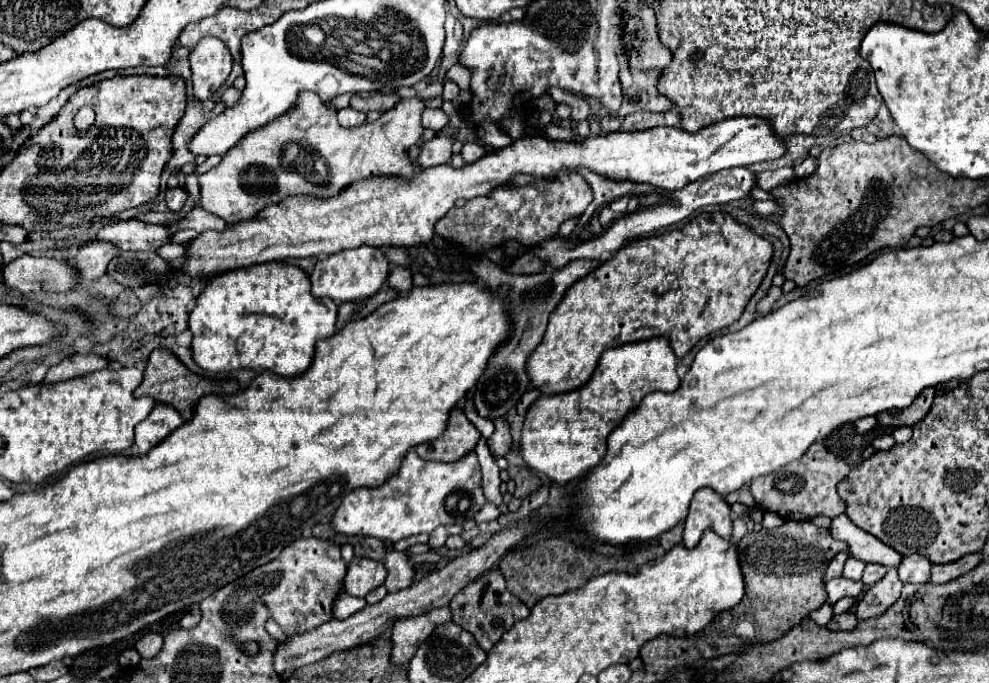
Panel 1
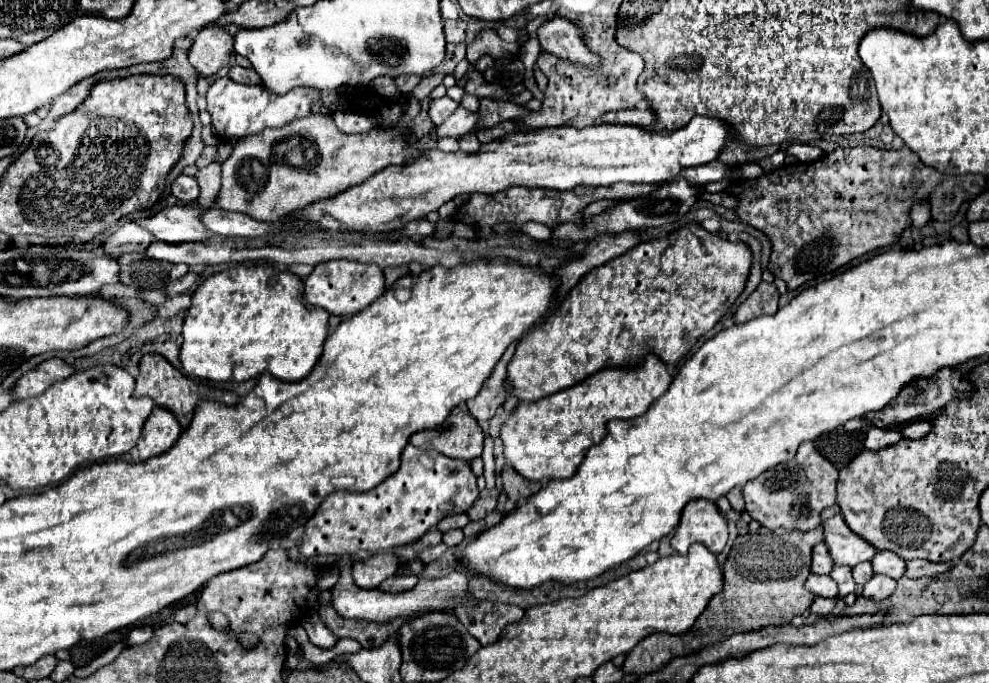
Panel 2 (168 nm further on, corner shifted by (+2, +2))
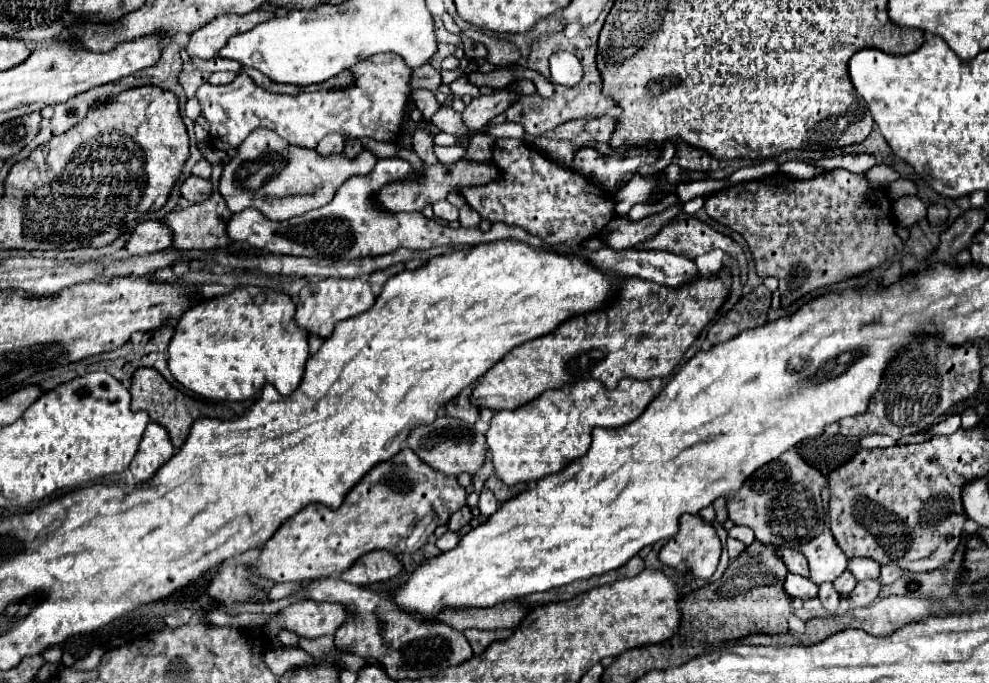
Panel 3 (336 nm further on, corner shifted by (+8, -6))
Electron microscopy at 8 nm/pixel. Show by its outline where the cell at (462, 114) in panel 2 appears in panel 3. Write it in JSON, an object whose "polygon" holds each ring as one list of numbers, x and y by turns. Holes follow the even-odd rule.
{"polygon":[[497,89,493,95,481,95,465,107,463,125,469,129,469,133,481,133,493,117,503,113,515,101,517,95,509,93,507,89]]}

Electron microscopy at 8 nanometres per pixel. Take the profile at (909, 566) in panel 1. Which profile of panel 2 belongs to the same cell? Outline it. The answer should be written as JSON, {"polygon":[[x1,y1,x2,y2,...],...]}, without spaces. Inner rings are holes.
{"polygon":[[877,551,877,555,871,559,871,565,873,565,875,573,883,573,893,579,899,579,905,575,905,561,895,553]]}

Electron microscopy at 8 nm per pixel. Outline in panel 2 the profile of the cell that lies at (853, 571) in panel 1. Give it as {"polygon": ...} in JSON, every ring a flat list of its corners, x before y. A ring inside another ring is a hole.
{"polygon":[[835,565,829,575,837,583,837,589,839,589,839,595,837,597,839,599,843,599,845,595,849,595,849,593,855,591,855,581,853,581,853,575,851,575,851,569,849,567]]}

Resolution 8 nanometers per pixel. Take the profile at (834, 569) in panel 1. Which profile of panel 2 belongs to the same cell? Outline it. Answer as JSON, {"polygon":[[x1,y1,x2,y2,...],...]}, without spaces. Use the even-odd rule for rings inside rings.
{"polygon":[[821,543,821,545,815,545,813,549,813,563,811,563,811,571,817,573,817,575,829,575,833,569,833,561,827,553,827,545]]}

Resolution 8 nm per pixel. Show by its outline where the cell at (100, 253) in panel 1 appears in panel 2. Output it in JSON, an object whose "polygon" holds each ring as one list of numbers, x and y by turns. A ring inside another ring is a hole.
{"polygon":[[125,223,117,227,117,231,111,237,105,237,105,241,101,241,101,253,115,255,115,257,125,253,141,253,153,241,155,237,151,237,147,229,139,229,139,225,135,223]]}

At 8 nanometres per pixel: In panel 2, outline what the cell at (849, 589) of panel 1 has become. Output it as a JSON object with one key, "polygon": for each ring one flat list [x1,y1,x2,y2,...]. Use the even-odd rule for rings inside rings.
{"polygon":[[811,573,805,581,805,587,819,597,837,597,837,585,829,575]]}

